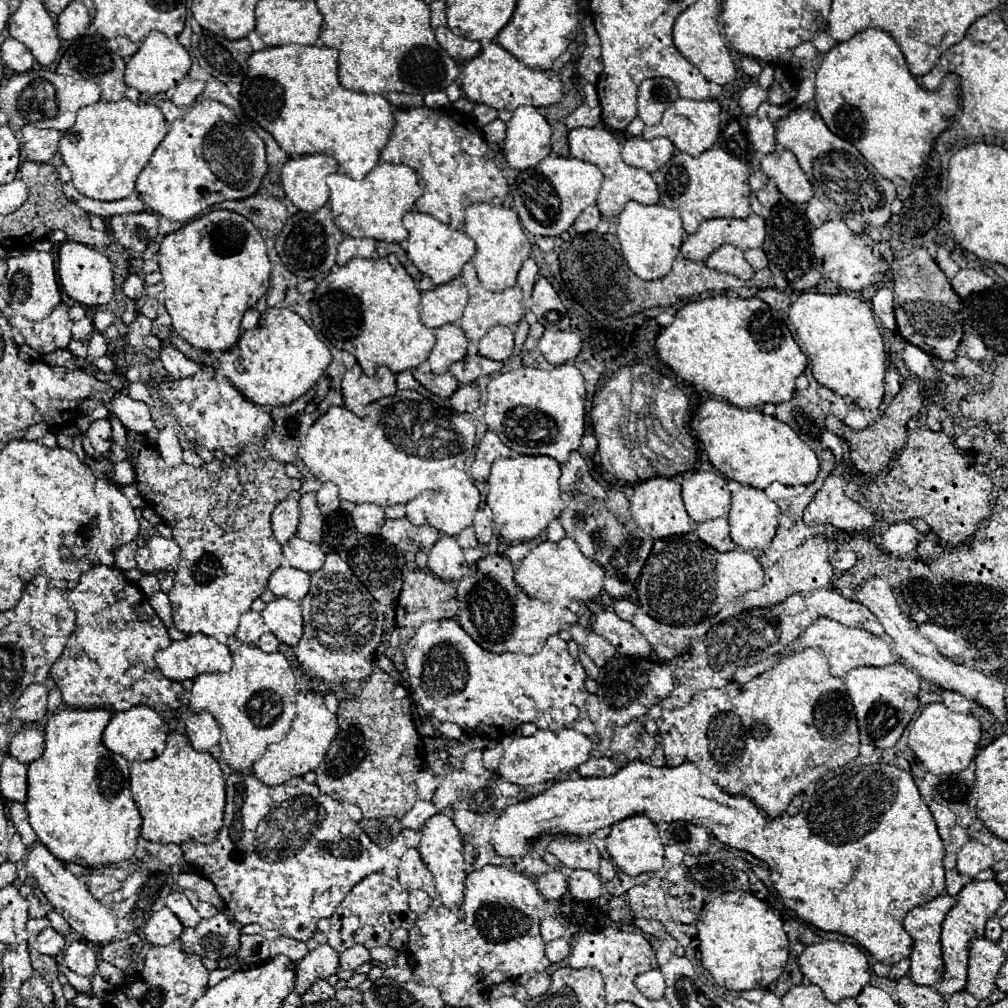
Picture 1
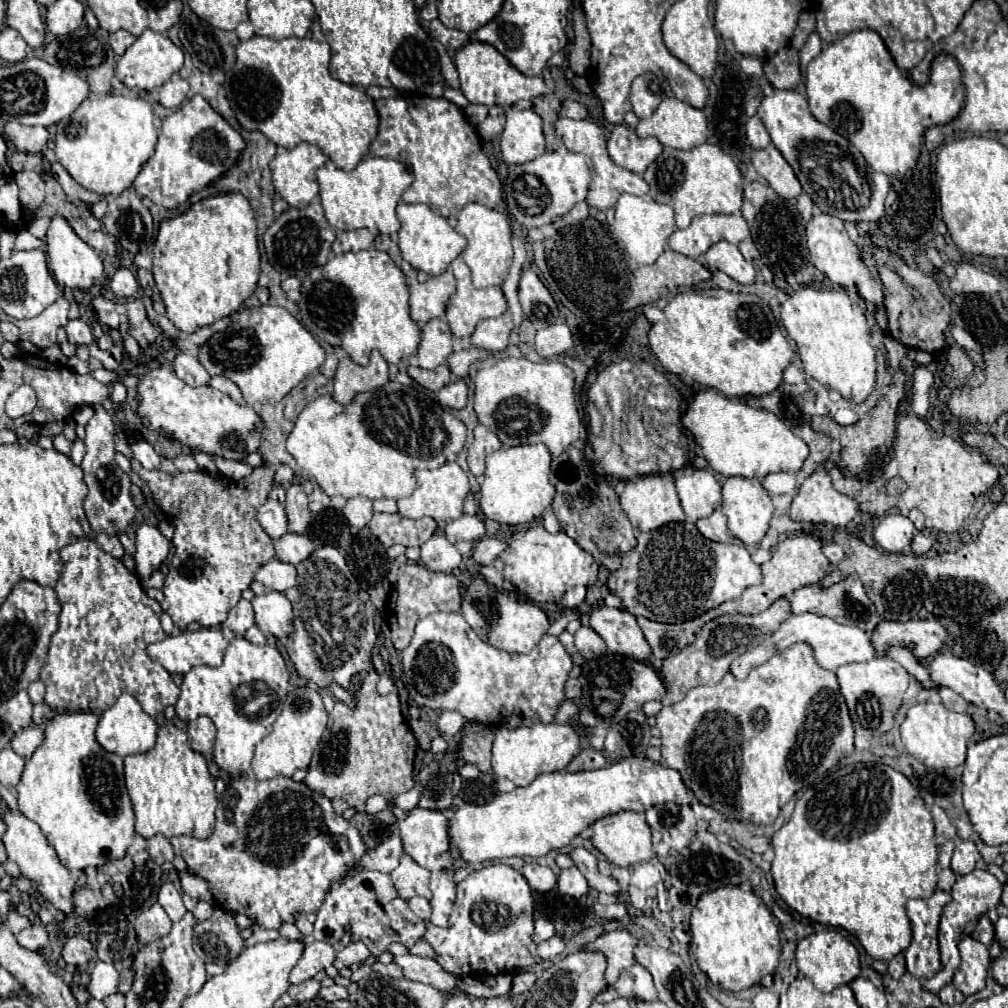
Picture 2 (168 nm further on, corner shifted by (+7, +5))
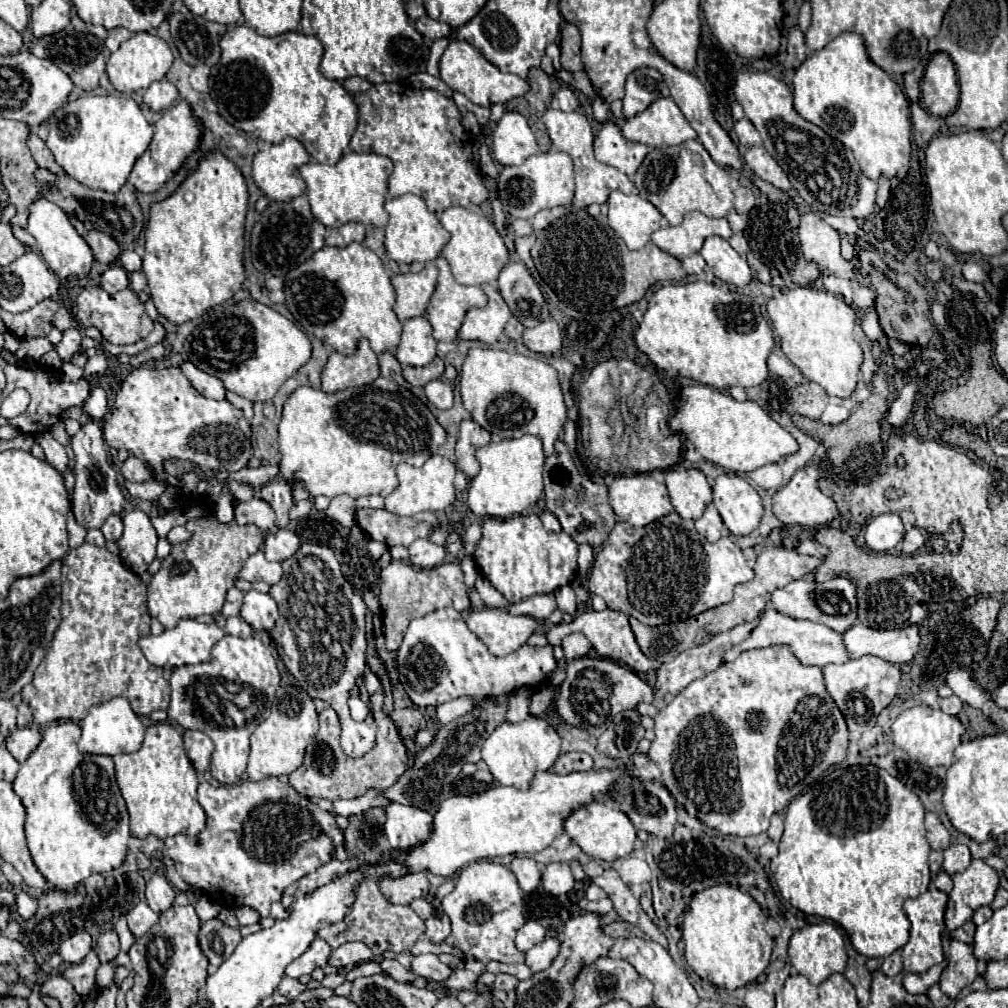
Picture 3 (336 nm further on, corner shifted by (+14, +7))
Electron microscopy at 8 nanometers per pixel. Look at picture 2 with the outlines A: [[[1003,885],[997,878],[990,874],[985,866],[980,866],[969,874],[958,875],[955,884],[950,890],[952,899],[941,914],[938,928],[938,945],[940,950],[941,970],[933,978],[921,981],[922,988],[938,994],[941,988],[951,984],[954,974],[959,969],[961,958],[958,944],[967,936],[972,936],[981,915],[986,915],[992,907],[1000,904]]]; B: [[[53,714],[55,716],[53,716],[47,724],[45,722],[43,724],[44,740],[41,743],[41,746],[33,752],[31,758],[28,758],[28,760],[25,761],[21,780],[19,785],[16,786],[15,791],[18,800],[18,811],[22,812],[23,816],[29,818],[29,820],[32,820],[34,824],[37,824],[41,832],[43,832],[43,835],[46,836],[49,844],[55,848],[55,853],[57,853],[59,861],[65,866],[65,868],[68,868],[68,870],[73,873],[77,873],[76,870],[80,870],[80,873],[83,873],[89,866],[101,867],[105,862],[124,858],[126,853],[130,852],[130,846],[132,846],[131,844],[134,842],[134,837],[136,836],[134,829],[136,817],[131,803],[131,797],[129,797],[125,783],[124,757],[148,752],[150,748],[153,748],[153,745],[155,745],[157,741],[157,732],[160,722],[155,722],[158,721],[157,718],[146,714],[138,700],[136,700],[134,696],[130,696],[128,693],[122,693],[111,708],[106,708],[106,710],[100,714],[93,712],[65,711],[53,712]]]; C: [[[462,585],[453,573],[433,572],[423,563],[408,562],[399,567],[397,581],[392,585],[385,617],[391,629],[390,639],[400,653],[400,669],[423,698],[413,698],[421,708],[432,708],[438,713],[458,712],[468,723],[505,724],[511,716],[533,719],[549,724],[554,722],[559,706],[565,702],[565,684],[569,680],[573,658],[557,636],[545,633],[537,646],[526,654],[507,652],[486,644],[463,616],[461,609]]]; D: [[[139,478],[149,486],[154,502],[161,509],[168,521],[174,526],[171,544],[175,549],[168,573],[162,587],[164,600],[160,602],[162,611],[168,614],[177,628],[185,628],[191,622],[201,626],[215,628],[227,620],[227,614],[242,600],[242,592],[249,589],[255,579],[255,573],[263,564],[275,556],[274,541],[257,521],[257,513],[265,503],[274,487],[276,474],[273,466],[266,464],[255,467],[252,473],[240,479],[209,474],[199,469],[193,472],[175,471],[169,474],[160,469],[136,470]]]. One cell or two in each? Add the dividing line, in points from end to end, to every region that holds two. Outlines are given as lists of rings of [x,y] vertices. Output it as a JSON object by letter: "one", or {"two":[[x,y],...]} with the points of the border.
{"A":"one","B":{"two":[[99,714],[95,726],[95,738],[108,751],[123,757]]},"C":{"two":[[459,613],[455,611],[434,611],[425,615],[416,622],[409,643],[399,652]]},"D":"one"}

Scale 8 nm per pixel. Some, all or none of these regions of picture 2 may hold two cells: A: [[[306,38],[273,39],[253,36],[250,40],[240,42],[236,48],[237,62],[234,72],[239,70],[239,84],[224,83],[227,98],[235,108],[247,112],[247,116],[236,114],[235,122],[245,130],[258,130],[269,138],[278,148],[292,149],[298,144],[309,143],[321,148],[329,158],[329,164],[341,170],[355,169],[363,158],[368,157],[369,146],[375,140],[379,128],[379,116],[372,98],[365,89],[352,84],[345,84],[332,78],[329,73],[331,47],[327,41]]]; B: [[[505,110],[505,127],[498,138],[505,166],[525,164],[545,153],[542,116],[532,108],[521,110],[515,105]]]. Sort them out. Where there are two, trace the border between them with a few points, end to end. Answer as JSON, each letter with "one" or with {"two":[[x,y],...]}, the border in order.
{"A":"one","B":"one"}

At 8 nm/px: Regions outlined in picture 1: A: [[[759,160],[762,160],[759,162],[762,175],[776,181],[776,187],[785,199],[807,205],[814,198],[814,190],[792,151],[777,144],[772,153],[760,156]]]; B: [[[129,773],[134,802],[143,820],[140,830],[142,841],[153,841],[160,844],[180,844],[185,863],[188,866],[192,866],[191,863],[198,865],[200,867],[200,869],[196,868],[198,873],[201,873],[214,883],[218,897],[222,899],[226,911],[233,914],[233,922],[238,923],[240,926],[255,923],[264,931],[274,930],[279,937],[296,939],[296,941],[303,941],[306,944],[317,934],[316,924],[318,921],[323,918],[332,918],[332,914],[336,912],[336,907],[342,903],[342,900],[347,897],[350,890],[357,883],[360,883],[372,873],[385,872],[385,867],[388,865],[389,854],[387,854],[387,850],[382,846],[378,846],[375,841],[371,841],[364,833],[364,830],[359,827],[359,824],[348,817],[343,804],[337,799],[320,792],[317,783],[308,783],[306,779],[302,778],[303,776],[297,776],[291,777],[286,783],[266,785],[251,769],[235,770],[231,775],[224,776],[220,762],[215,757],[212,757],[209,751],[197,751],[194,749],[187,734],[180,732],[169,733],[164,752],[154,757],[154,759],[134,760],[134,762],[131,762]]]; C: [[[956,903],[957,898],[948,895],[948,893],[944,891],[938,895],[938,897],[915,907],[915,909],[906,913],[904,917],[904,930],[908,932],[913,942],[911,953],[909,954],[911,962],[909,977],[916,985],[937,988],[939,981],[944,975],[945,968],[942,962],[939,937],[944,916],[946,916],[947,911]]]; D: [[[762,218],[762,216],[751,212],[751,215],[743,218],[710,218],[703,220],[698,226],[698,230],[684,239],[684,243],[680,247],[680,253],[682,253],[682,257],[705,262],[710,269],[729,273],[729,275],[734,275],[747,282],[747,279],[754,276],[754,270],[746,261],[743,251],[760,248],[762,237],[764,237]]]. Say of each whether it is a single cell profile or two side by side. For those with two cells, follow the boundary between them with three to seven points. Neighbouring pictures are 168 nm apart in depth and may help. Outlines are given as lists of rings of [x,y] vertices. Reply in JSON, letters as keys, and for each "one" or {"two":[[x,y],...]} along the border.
{"A":"one","B":{"two":[[224,776],[224,810],[217,837],[207,844],[193,839],[184,840],[180,844]]},"C":"one","D":{"two":[[742,251],[733,244],[721,244],[705,259],[705,262]]}}

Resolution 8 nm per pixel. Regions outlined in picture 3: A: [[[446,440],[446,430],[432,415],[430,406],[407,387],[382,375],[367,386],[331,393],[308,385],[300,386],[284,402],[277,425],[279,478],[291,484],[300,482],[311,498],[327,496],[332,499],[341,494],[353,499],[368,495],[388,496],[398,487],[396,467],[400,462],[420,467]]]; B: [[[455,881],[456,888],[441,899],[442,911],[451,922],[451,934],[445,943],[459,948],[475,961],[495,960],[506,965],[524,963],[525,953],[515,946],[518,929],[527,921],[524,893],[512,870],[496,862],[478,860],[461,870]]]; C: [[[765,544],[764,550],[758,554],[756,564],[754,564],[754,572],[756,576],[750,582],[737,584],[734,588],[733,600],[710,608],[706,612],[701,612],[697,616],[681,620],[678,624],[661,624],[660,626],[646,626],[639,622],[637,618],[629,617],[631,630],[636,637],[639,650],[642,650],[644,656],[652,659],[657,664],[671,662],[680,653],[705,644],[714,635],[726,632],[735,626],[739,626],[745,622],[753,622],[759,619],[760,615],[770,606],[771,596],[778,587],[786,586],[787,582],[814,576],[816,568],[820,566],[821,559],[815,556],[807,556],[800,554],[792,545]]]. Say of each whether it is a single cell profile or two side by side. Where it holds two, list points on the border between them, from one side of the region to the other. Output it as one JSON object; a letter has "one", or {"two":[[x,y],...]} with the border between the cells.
{"A":"one","B":"one","C":"one"}

